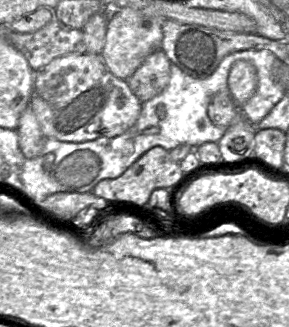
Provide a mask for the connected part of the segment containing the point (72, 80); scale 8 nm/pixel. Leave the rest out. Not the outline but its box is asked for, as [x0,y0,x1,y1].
[29,53,142,143]

